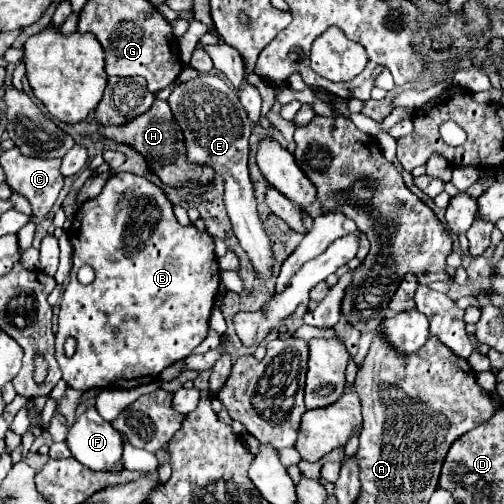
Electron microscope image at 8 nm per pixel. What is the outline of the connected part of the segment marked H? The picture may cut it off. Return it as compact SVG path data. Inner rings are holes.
M156 99L152 109L148 109L144 115L136 117L134 121L126 123L124 127L108 127L108 135L112 135L112 141L124 143L132 149L136 149L148 163L148 169L160 177L160 181L168 187L182 189L182 187L200 187L202 191L212 185L216 173L210 167L200 167L194 163L188 163L186 151L184 151L184 135L176 119L172 117L172 111L166 101Z

